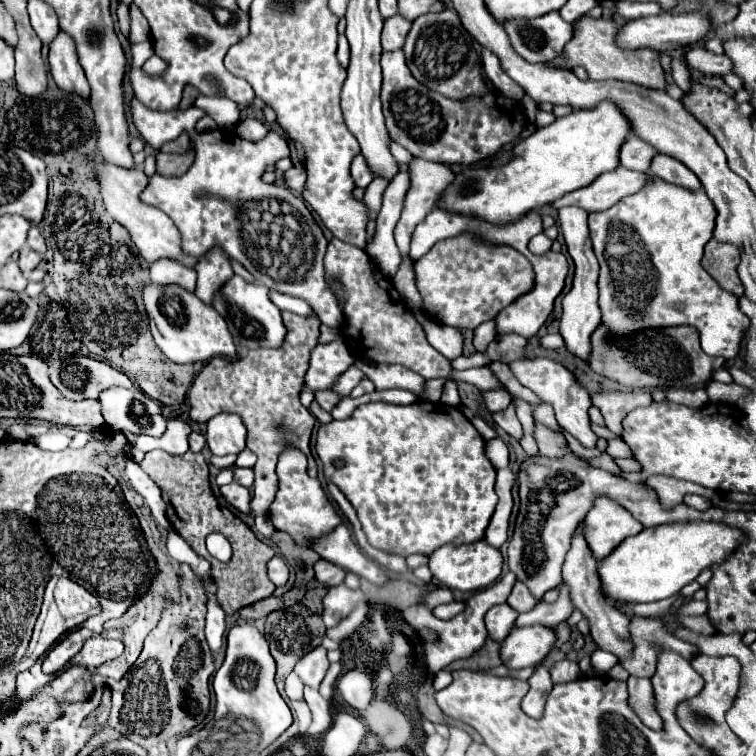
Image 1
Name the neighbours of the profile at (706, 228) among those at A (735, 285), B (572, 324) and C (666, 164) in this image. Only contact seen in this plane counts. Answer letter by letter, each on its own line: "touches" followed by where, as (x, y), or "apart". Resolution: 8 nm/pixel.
A: touches (711, 274)
B: touches (599, 268)
C: touches (676, 184)

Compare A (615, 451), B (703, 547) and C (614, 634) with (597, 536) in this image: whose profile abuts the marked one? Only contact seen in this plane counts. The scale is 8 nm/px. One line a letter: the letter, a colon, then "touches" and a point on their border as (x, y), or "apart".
A: apart
B: touches (620, 543)
C: touches (589, 546)

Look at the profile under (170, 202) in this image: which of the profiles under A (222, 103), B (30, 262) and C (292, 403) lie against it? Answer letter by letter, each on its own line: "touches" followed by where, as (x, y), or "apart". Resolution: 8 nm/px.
A: touches (224, 129)
B: apart
C: touches (318, 319)

